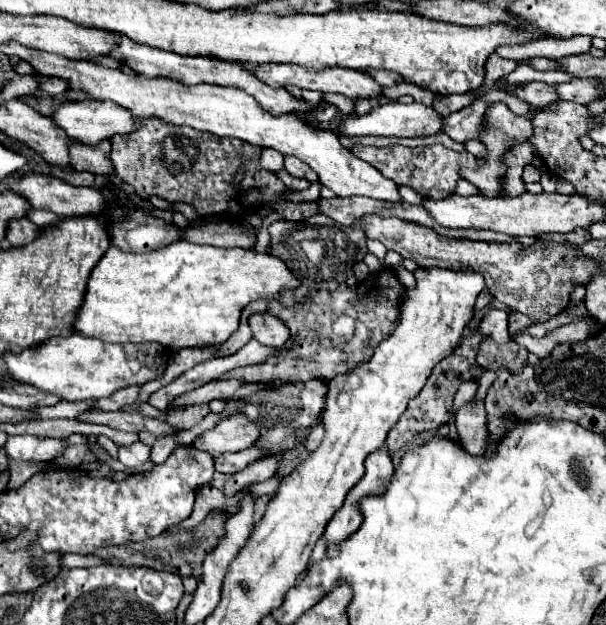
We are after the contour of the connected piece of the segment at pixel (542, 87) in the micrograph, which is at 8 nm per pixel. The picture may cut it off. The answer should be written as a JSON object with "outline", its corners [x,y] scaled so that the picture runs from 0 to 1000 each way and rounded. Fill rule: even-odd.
{"outline":[[[870,131],[850,141],[850,154],[863,163],[870,163],[880,173],[889,170],[903,170],[909,163],[919,163],[919,150],[913,150],[913,138],[909,134],[896,134],[896,131]]]}

